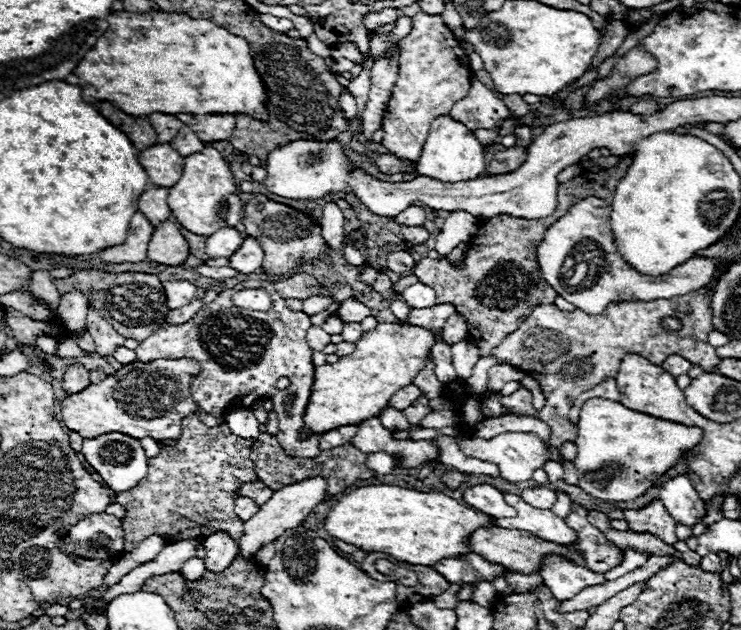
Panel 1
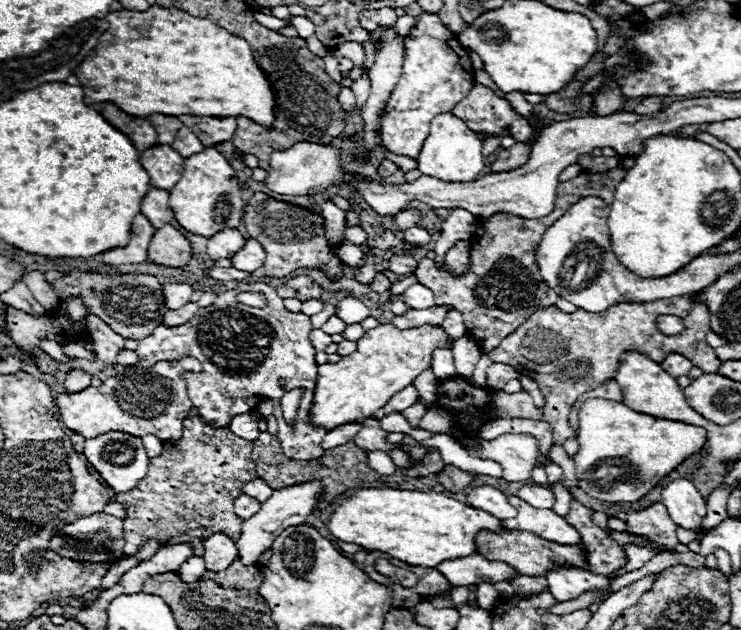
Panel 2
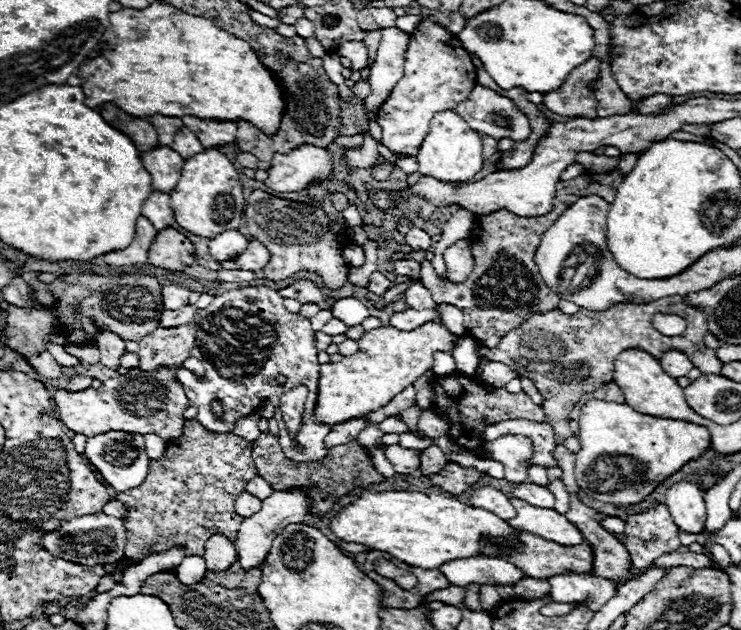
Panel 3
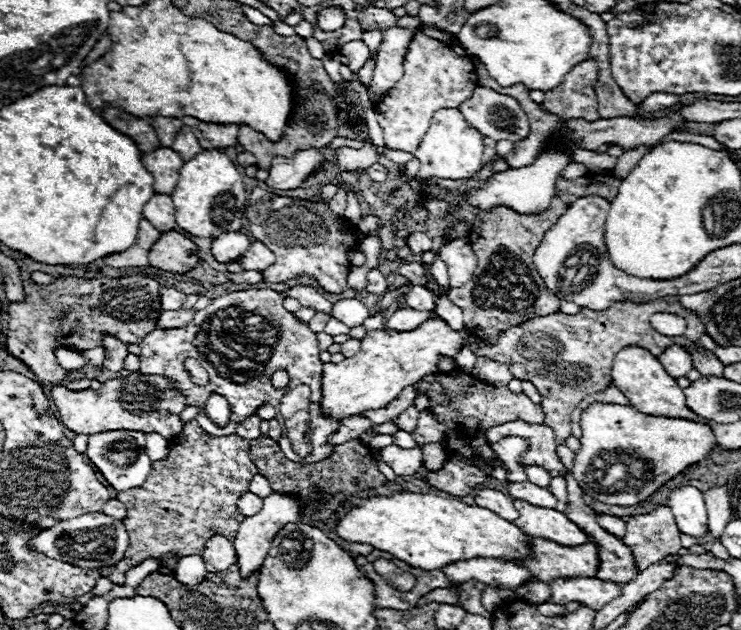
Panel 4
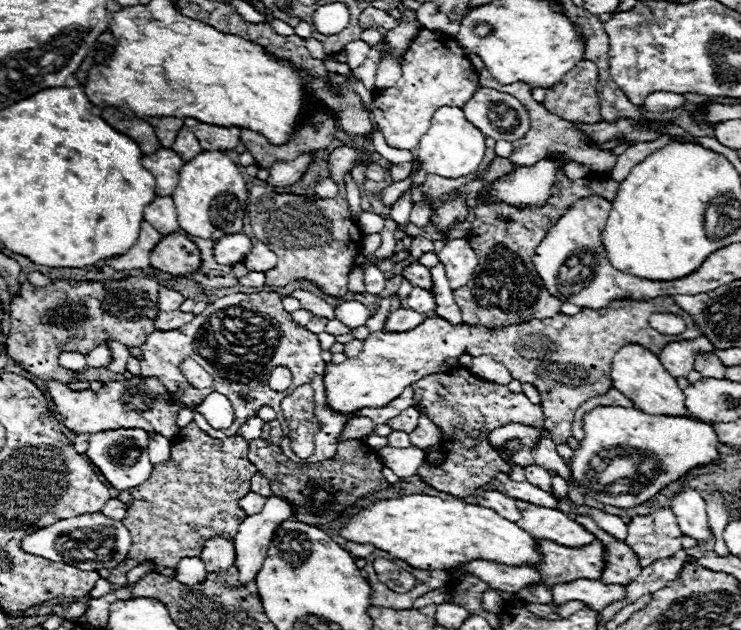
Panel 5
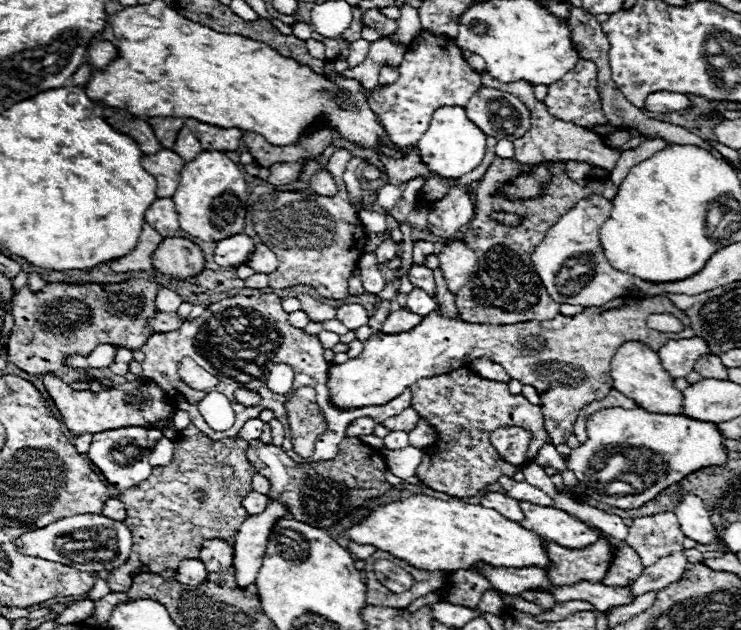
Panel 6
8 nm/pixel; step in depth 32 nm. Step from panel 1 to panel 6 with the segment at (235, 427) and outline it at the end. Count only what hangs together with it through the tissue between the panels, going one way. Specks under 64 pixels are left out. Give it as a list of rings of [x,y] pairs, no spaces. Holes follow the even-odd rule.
[[[252,418],[252,420],[248,420],[248,422],[242,426],[242,430],[238,432],[238,436],[240,436],[242,440],[246,440],[246,442],[258,440],[260,434],[262,434],[262,428],[264,428],[264,422],[262,422],[260,418]]]

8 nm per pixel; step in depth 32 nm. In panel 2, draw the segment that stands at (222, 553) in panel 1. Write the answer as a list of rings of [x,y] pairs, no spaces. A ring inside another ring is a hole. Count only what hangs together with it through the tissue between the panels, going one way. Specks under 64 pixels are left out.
[[[212,534],[204,542],[204,550],[206,550],[206,554],[204,554],[206,568],[212,572],[226,570],[238,558],[236,544],[226,534]]]

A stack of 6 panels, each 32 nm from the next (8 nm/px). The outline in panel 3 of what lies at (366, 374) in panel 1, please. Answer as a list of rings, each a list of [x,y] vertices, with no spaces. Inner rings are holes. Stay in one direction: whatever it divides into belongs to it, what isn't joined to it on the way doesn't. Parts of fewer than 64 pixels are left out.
[[[426,322],[418,326],[416,330],[402,332],[390,326],[382,326],[376,330],[370,330],[360,338],[360,350],[354,356],[344,358],[336,364],[322,364],[320,368],[320,386],[318,386],[318,404],[316,404],[316,418],[328,424],[340,424],[350,418],[364,418],[366,412],[378,410],[386,406],[396,394],[400,394],[406,386],[412,386],[422,374],[432,372],[434,368],[434,354],[440,352],[454,352],[456,342],[460,336],[452,334],[442,322]]]

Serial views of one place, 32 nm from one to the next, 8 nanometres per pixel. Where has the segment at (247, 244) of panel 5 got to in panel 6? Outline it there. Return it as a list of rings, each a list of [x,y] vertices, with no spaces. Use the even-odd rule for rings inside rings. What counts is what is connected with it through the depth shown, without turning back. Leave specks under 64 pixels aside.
[[[236,234],[230,238],[224,238],[222,242],[216,242],[214,250],[214,262],[224,268],[238,268],[248,262],[250,254],[254,252],[254,240],[246,234]]]

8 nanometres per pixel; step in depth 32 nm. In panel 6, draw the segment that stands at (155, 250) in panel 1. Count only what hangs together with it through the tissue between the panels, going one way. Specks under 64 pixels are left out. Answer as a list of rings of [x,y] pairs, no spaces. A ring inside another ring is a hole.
[[[164,238],[152,254],[152,264],[158,272],[176,280],[200,276],[204,270],[204,252],[198,244],[186,238]]]

